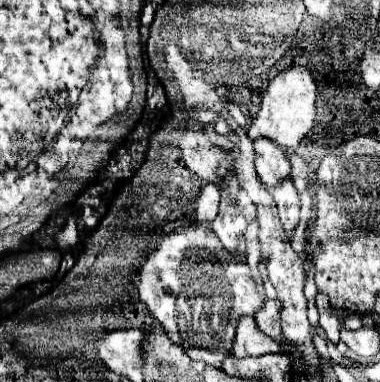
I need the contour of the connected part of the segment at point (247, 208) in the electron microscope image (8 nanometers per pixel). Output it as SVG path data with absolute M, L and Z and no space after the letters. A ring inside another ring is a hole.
M232 171L226 175L226 185L228 185L228 189L224 193L234 193L238 197L238 203L234 205L234 203L222 199L220 213L212 223L212 231L218 235L218 239L222 241L226 251L236 253L238 251L238 237L246 235L248 223L256 221L258 213L256 205L249 199L247 193L238 189L238 181Z

